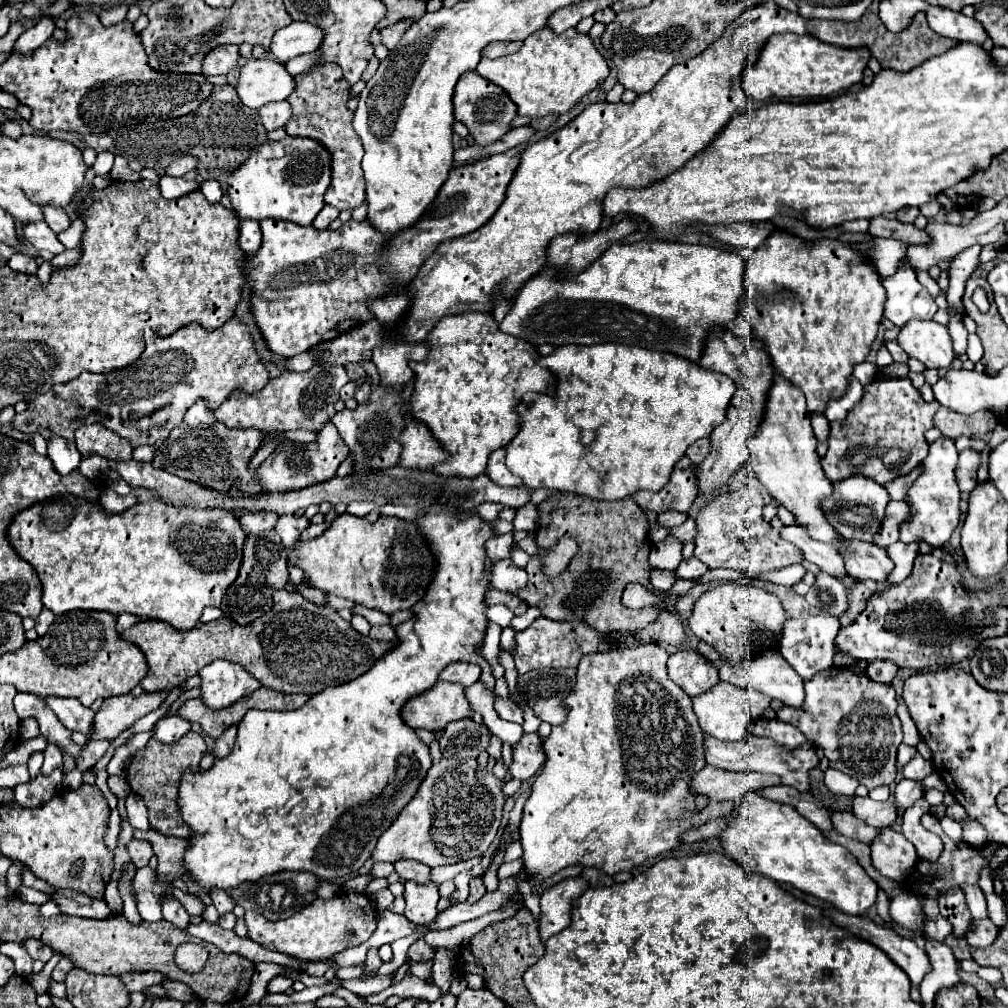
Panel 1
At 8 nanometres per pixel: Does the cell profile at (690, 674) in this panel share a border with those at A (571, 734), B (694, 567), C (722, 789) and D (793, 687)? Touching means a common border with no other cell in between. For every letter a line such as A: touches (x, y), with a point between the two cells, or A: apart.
A: touches (673, 680)
B: apart
C: apart
D: touches (718, 672)

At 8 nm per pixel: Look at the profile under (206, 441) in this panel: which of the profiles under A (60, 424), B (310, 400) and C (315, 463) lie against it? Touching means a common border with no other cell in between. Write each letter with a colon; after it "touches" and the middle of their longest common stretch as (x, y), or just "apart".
A: touches (184, 415)
B: touches (235, 427)
C: touches (258, 481)

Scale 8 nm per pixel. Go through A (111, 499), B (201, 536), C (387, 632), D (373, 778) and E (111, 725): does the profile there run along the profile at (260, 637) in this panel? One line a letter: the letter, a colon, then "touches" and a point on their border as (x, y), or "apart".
A: apart
B: touches (170, 624)
C: touches (380, 640)
D: touches (357, 676)
E: touches (156, 692)

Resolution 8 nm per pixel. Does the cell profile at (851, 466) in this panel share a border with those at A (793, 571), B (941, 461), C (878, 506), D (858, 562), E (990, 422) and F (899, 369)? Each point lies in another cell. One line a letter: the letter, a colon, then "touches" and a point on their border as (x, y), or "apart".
A: apart
B: touches (925, 454)
C: touches (861, 475)
D: apart
E: touches (934, 415)
F: touches (891, 377)

